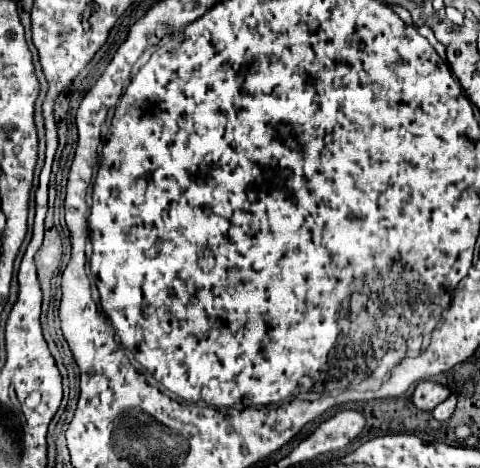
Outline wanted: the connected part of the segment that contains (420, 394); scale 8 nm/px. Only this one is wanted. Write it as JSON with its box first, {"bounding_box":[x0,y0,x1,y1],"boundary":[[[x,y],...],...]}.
{"bounding_box":[413,381,451,411],"boundary":[[[421,381],[415,391],[413,391],[413,405],[421,411],[433,411],[447,395],[451,395],[451,391],[439,383],[433,381]]]}

